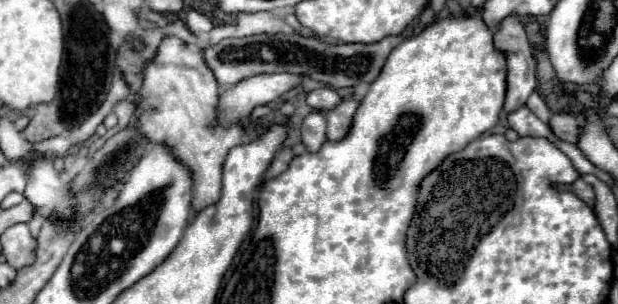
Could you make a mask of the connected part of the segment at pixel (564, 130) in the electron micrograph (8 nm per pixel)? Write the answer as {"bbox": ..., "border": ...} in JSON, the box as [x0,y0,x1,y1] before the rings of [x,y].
{"bbox":[551,114,585,144],"border":[[[553,114],[551,116],[551,130],[559,140],[577,144],[579,134],[583,132],[585,116],[583,114]]]}

